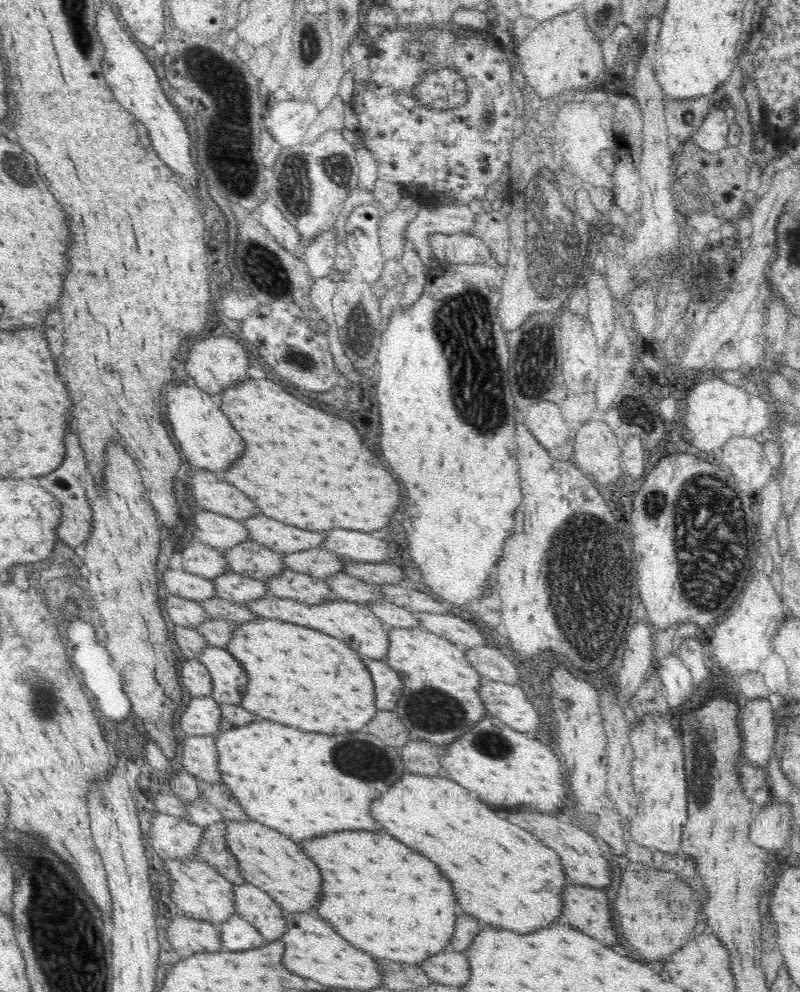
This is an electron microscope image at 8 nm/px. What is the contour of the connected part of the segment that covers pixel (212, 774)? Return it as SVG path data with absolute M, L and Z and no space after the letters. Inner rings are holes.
M189 736L182 744L180 764L184 771L196 777L200 783L220 782L221 772L214 736Z

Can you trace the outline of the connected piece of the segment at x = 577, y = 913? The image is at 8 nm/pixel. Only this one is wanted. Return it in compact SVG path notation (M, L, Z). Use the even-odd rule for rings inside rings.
M566 886L562 892L562 916L576 924L576 930L596 938L602 944L614 944L618 938L613 912L608 907L608 896L598 888Z

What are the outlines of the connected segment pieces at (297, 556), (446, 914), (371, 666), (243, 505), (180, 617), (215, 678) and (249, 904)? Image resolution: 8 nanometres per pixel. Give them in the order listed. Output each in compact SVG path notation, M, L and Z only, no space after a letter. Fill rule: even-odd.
M322 546L310 550L283 554L286 570L306 573L319 579L326 579L344 570L344 563L335 552Z
M332 832L300 842L300 848L322 872L322 898L318 904L318 916L328 920L336 932L348 940L354 948L360 948L376 958L388 958L394 962L418 964L444 950L454 934L456 898L446 876L426 856L410 850L402 842L380 832Z
M362 658L362 660L374 680L374 694L376 694L378 710L395 709L404 688L403 677L398 672L394 672L384 660L370 660L370 658Z
M194 470L189 480L190 496L207 511L239 521L260 514L255 502L238 488L230 486L222 474L212 470Z
M172 595L166 597L164 610L174 624L191 629L210 618L200 602Z
M204 647L197 658L205 664L212 681L212 698L218 703L240 704L246 674L234 657L222 647Z
M250 883L233 886L236 915L254 926L266 942L276 941L284 928L286 918L278 904L261 888Z

